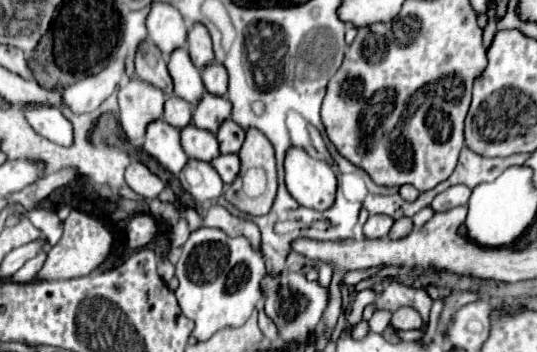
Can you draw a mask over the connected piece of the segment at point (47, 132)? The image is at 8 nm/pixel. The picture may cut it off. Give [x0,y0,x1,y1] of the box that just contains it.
[24,107,74,147]

